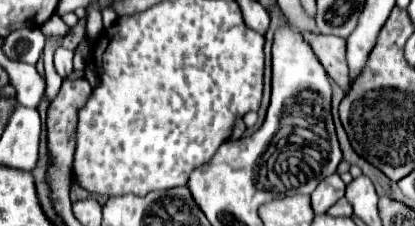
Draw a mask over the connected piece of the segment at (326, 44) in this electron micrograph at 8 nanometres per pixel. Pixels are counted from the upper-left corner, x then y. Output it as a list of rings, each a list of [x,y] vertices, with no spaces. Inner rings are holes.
[[[304,32],[304,38],[314,48],[316,56],[320,58],[322,66],[330,74],[330,78],[340,86],[348,88],[350,74],[348,74],[348,62],[346,62],[346,40],[334,35],[315,35]]]

